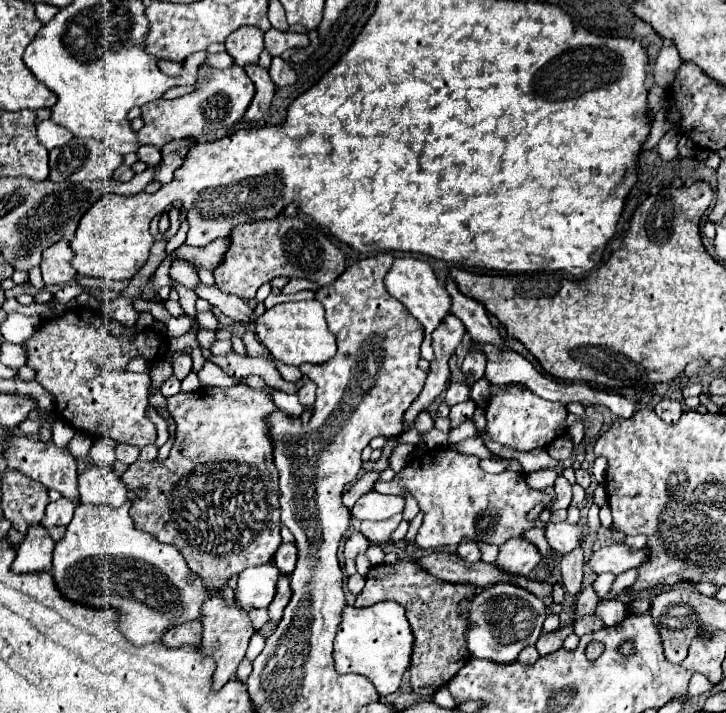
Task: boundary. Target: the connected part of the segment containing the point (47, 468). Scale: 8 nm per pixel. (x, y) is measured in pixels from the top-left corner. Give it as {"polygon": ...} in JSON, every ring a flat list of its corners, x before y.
{"polygon":[[10,436,10,448,4,452,4,460,8,462,8,470,20,470,32,480,44,484,46,488,54,488,62,492,62,496,78,498,78,474,76,474,76,458,68,448,56,446,54,442,42,442,32,436]]}

